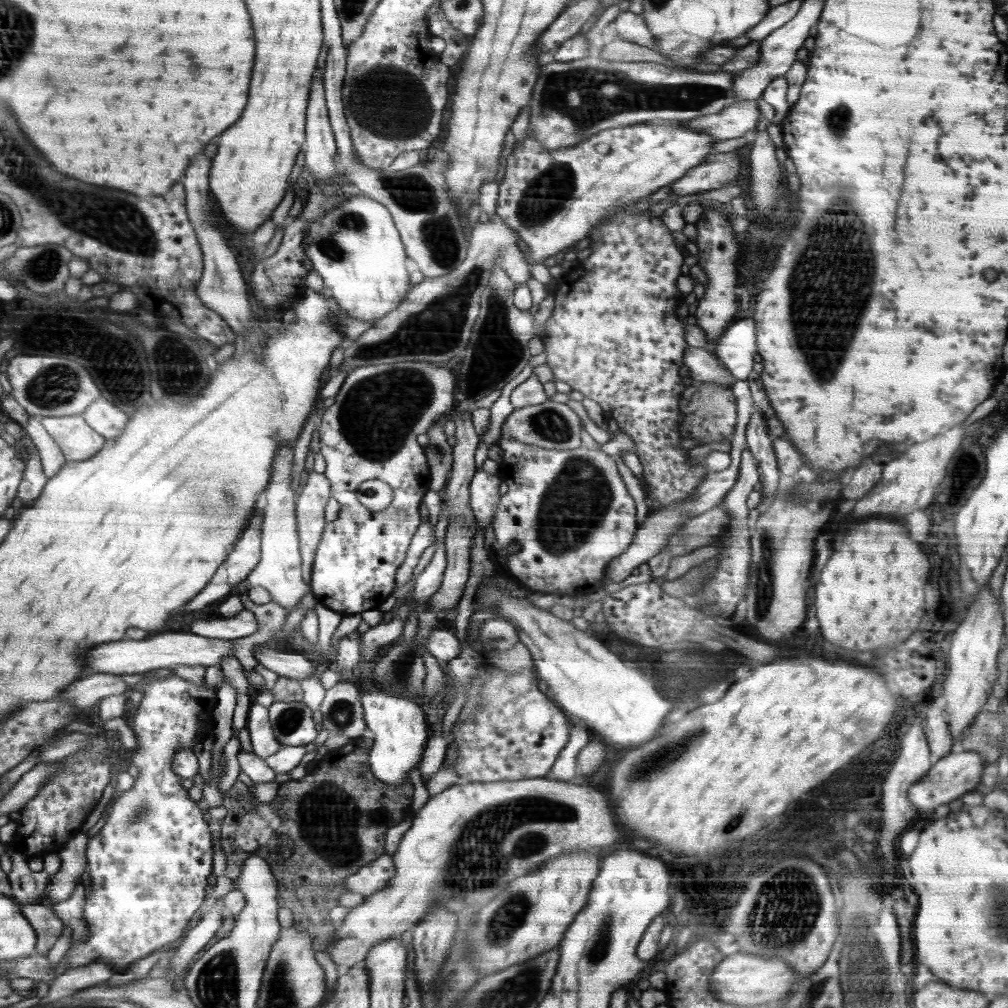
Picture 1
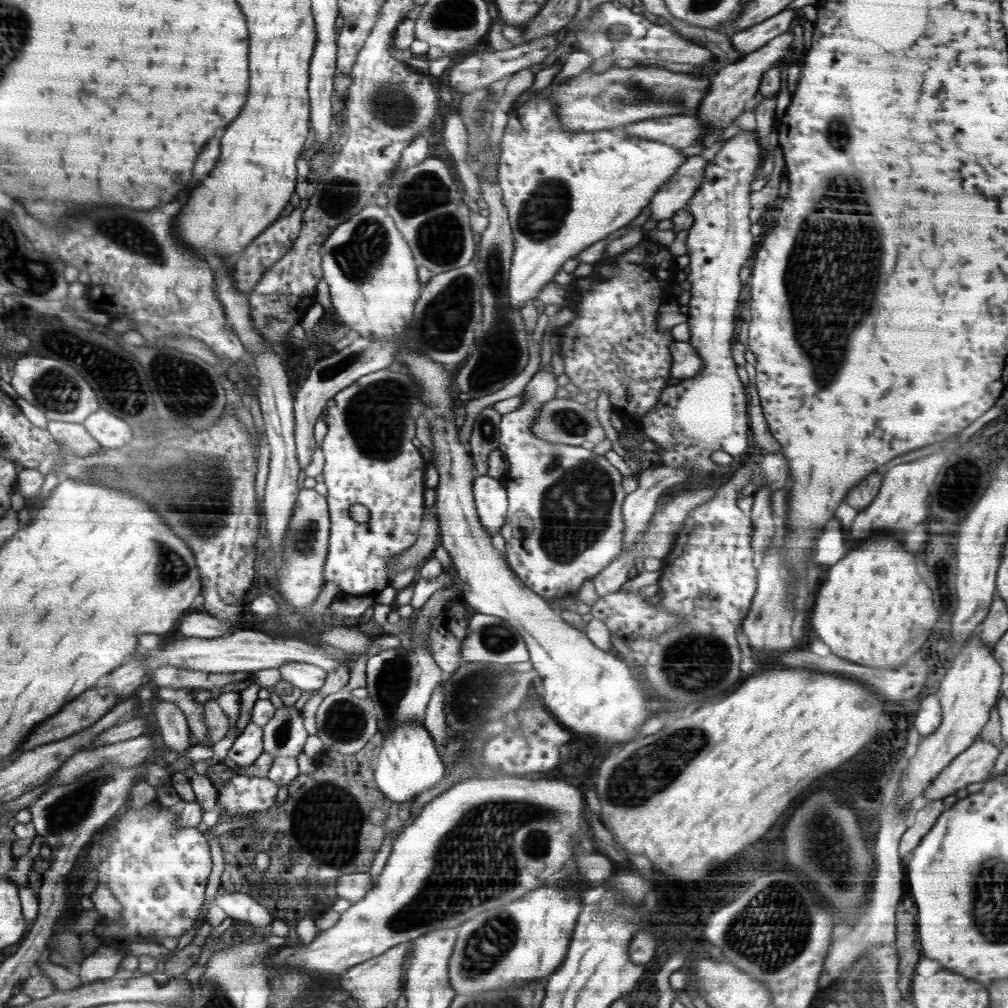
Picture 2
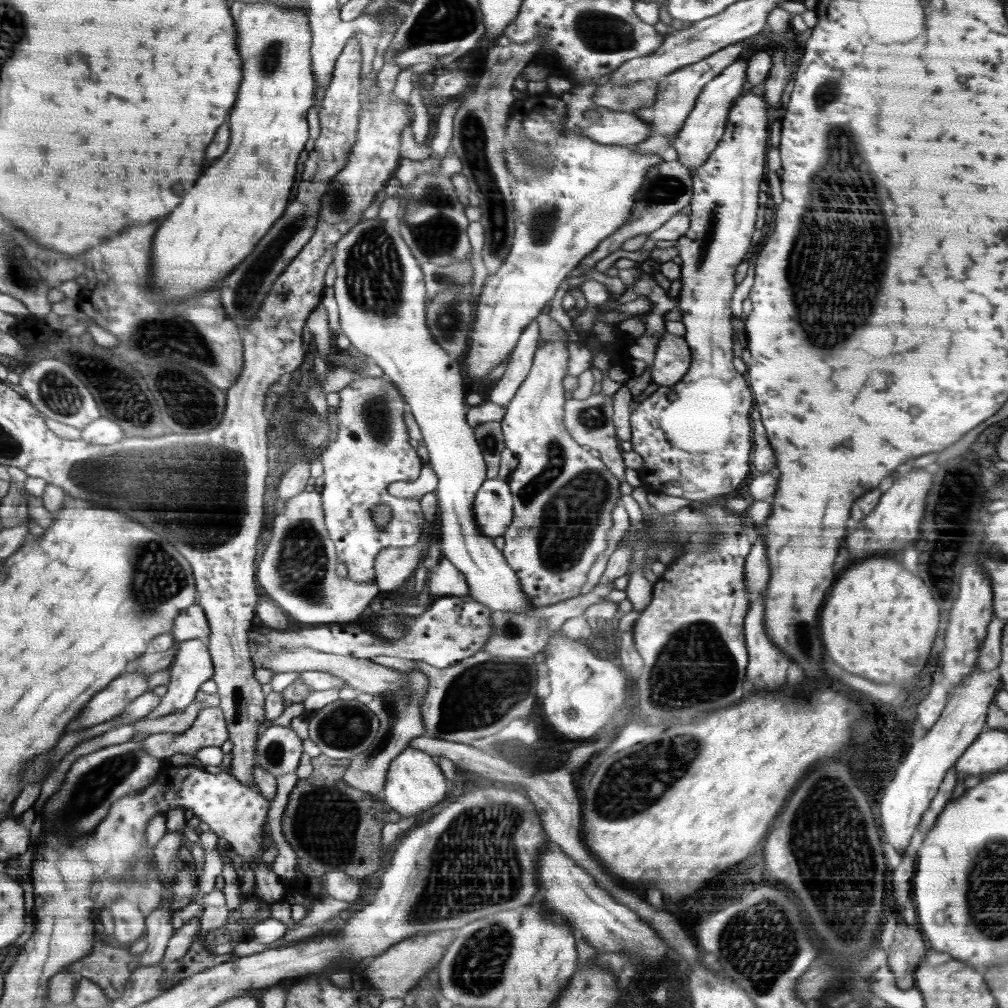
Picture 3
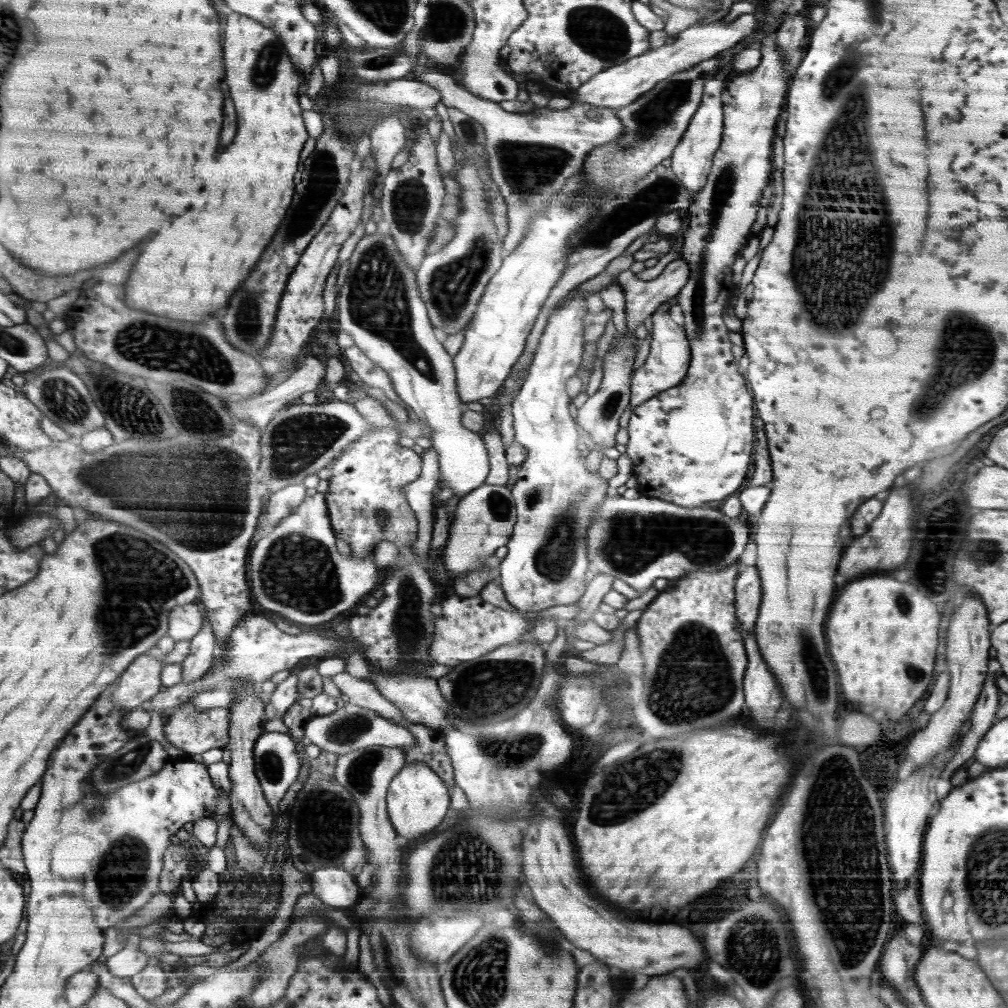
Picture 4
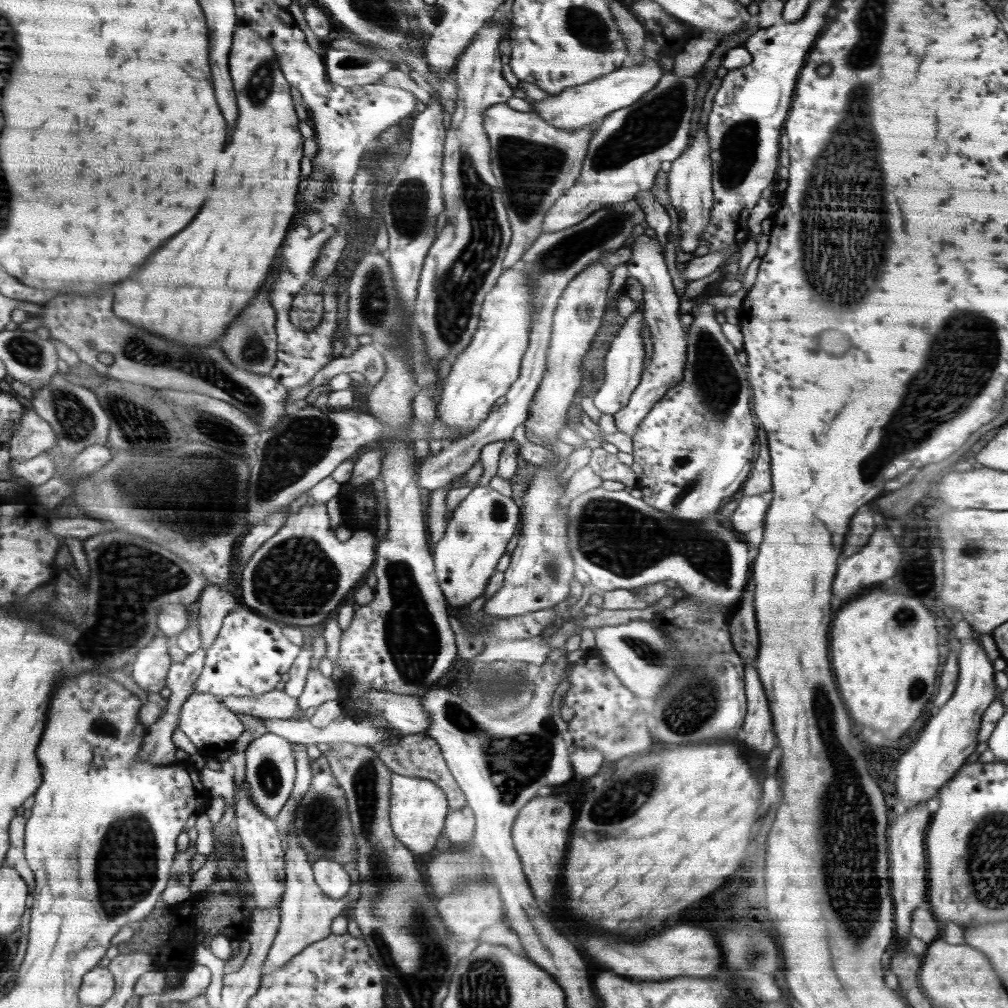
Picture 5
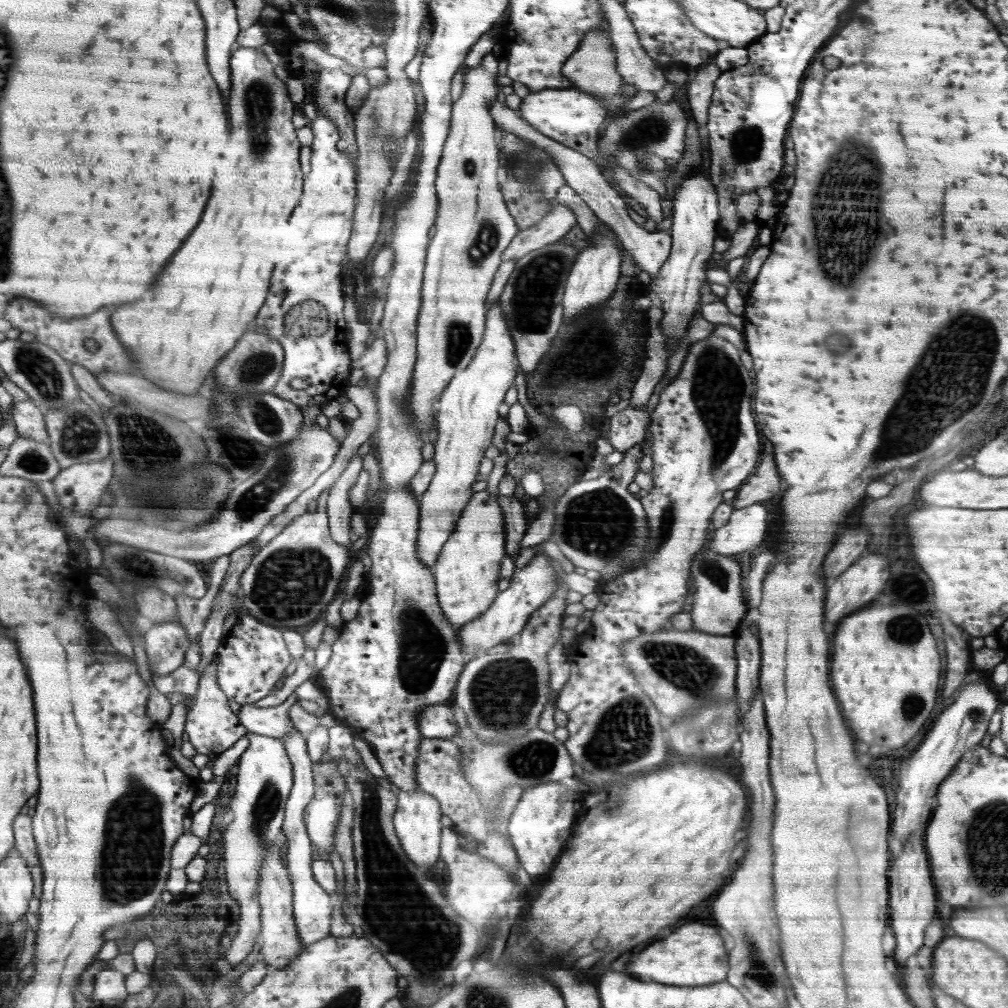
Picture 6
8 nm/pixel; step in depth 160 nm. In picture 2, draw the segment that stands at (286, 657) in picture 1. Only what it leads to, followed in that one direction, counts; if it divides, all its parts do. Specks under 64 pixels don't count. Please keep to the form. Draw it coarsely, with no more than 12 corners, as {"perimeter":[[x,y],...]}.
{"perimeter":[[306,662],[278,668],[281,677],[303,691],[318,690],[327,672]]}

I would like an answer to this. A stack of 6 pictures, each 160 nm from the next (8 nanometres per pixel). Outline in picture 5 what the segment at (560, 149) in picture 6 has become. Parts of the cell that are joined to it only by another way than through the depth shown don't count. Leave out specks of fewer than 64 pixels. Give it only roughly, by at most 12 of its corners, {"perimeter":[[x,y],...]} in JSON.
{"perimeter":[[632,232],[627,274],[643,286],[654,352],[626,406],[633,436],[682,382],[688,332],[658,239]]}

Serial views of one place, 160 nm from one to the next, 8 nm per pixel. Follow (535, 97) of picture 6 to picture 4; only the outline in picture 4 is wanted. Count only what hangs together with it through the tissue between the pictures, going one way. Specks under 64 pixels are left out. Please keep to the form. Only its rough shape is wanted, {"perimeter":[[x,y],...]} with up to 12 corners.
{"perimeter":[[755,14],[692,25],[611,66],[571,100],[619,109],[752,34]]}

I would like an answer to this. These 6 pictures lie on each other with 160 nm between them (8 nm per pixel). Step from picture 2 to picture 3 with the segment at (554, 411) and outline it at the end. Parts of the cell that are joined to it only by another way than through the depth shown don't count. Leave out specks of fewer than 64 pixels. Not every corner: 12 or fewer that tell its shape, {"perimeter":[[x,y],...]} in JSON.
{"perimeter":[[612,396],[568,399],[564,426],[625,482]]}

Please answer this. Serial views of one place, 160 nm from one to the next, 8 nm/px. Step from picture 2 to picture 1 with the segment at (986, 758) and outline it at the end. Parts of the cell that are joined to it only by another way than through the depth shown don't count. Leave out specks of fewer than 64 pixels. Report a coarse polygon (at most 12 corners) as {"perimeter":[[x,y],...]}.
{"perimeter":[[953,751],[908,789],[916,810],[974,791],[979,752]]}

